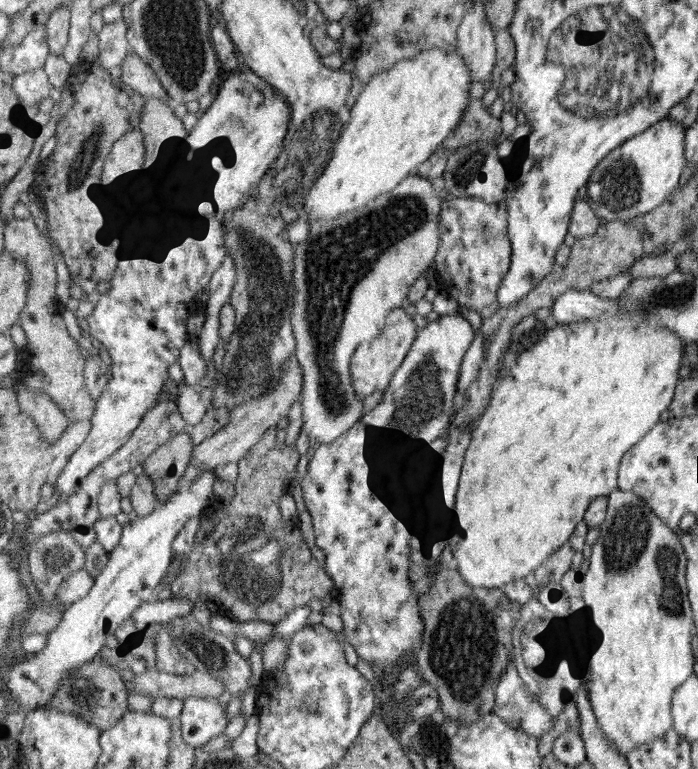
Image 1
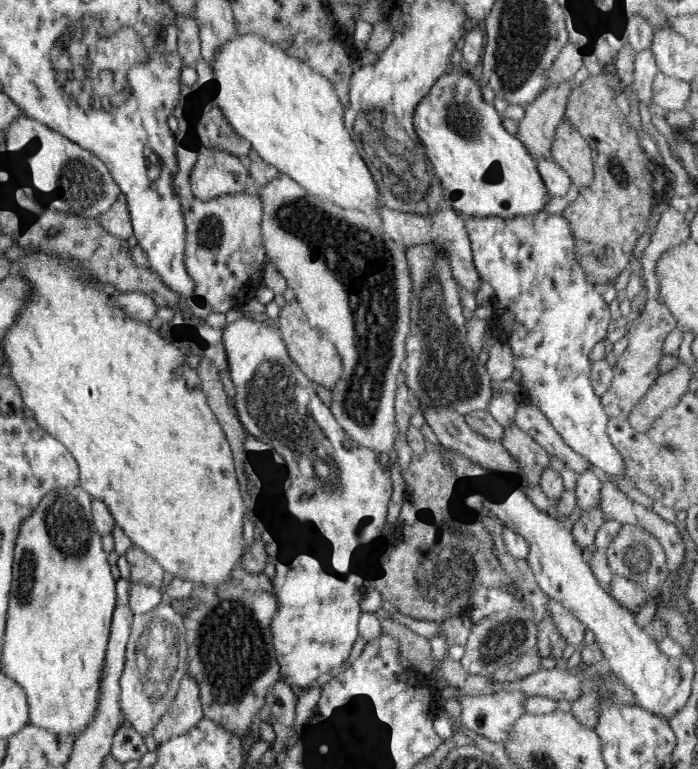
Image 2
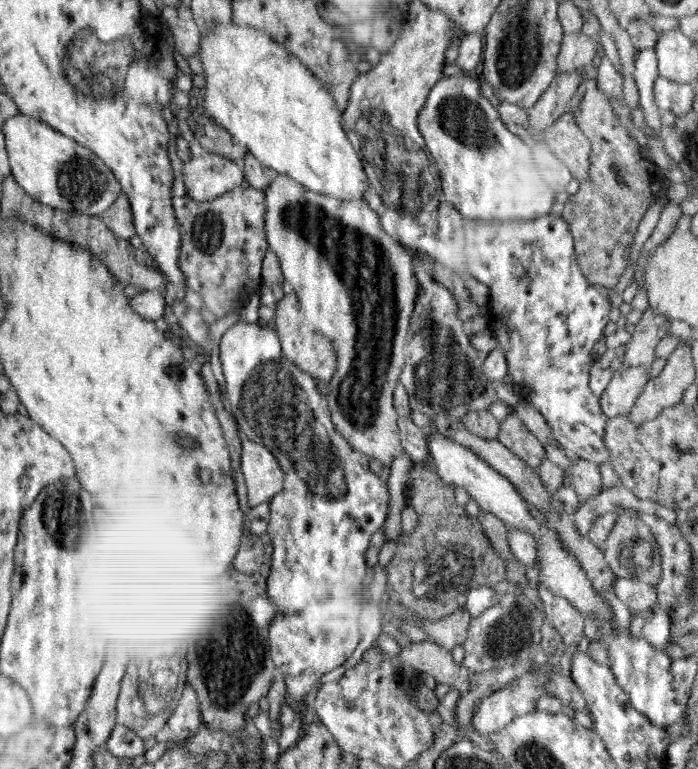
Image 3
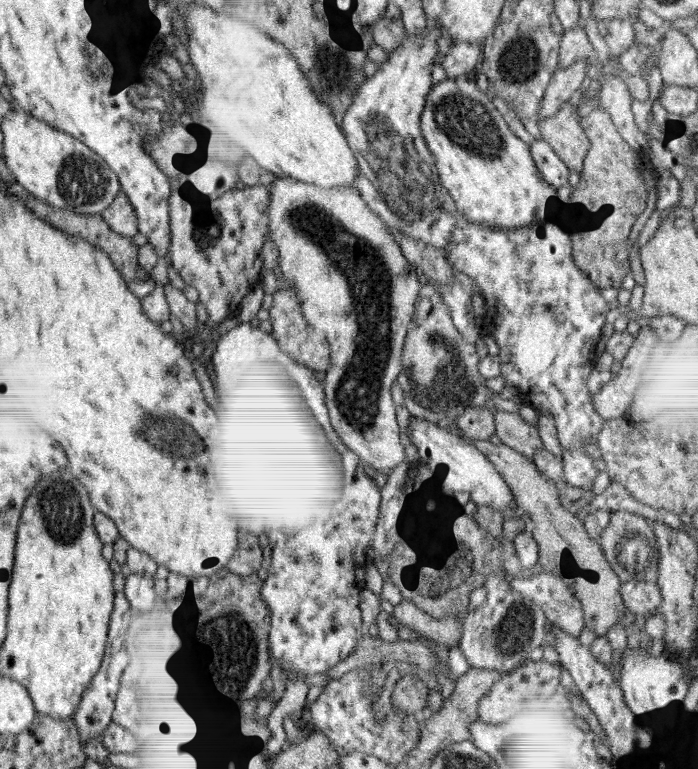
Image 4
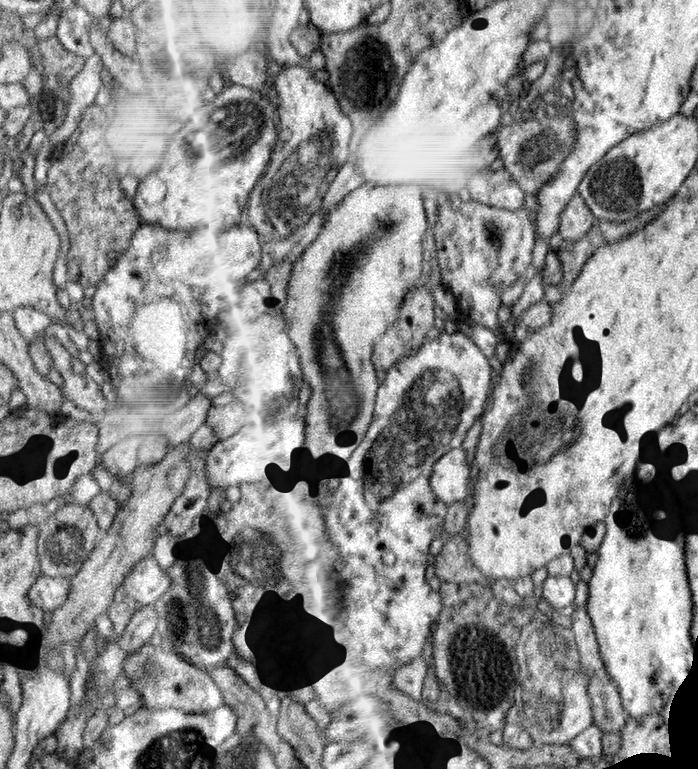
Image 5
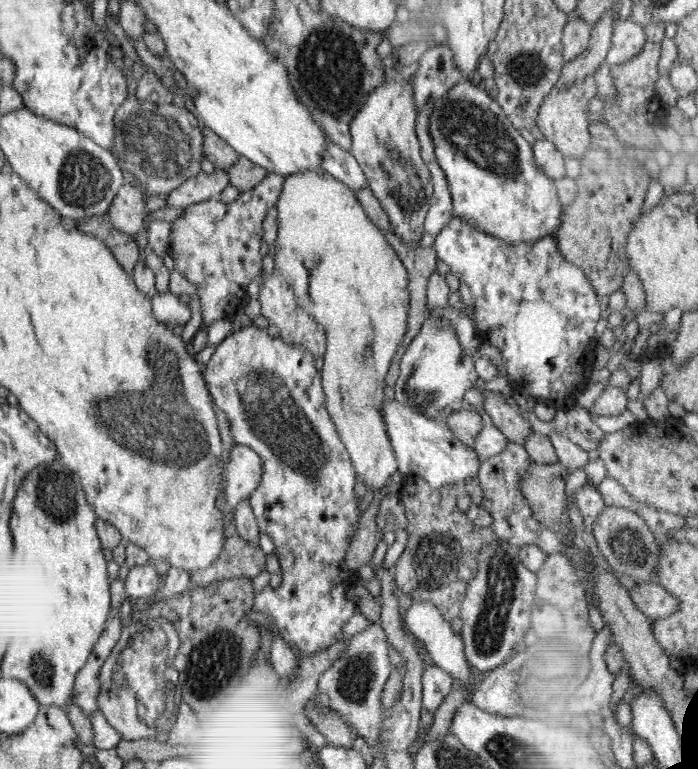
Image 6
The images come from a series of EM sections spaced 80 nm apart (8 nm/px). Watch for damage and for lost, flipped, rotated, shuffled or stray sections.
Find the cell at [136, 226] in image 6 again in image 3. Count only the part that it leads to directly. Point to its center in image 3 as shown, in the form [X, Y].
[118, 219]

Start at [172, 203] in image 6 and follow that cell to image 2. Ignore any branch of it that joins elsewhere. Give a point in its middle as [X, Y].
[217, 173]

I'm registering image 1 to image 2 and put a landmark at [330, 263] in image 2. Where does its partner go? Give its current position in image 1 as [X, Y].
[367, 263]

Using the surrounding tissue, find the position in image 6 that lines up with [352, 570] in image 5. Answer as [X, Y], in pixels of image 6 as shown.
[346, 564]

